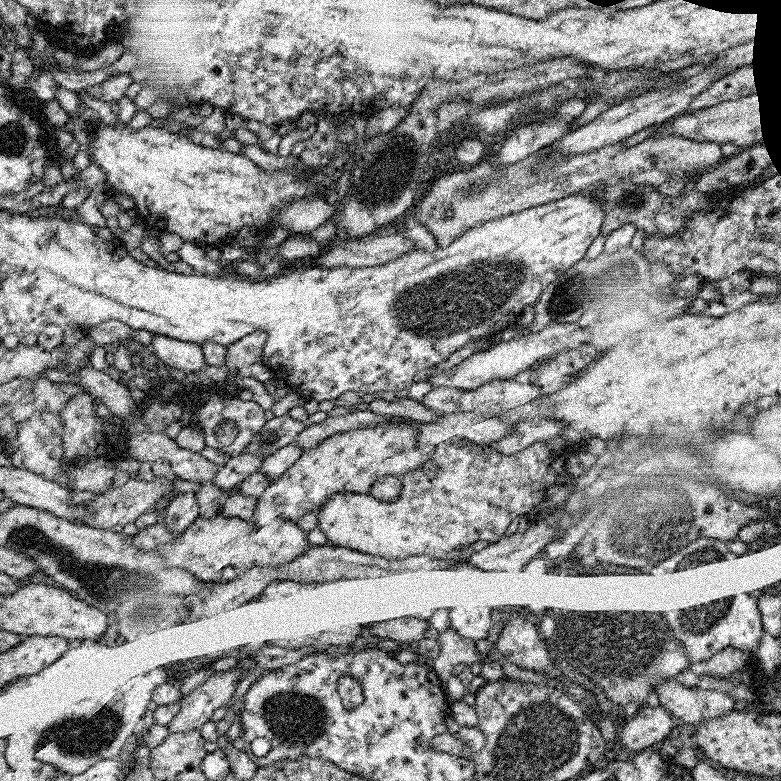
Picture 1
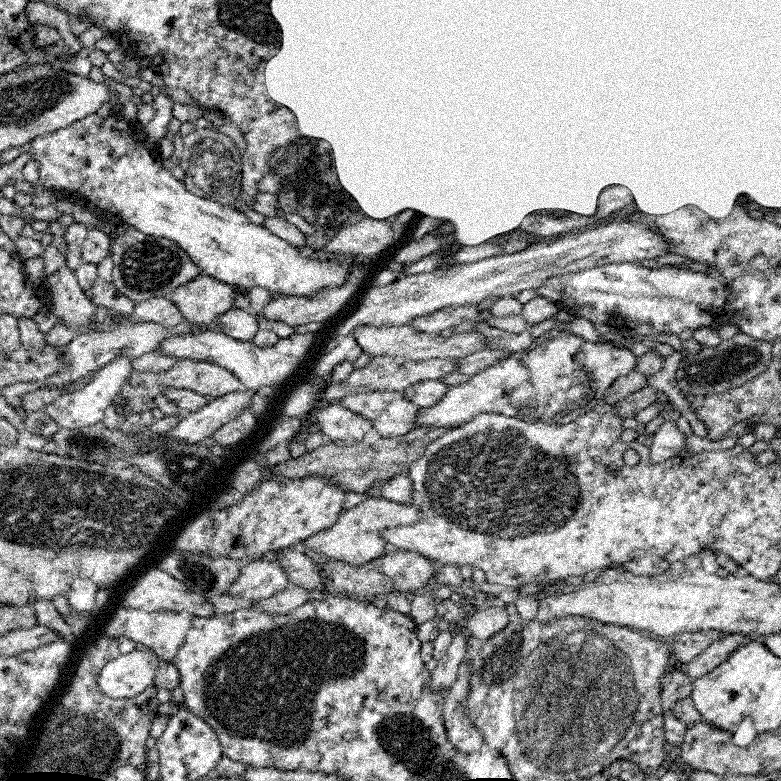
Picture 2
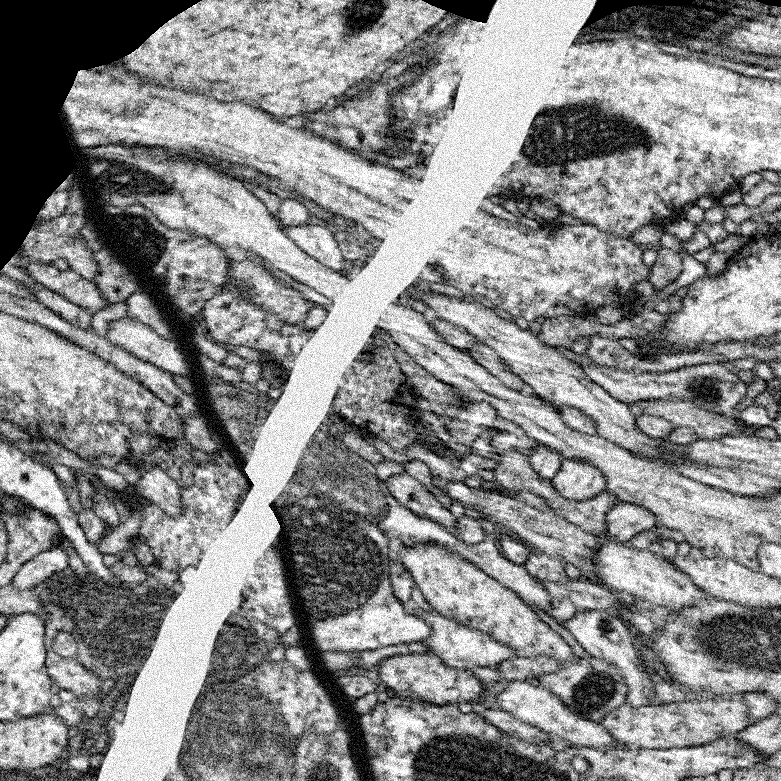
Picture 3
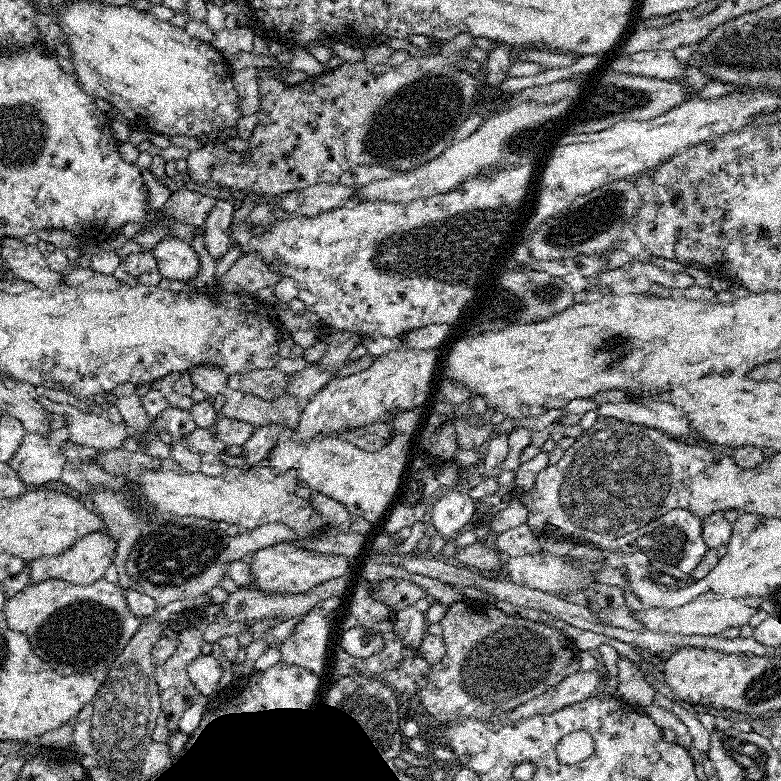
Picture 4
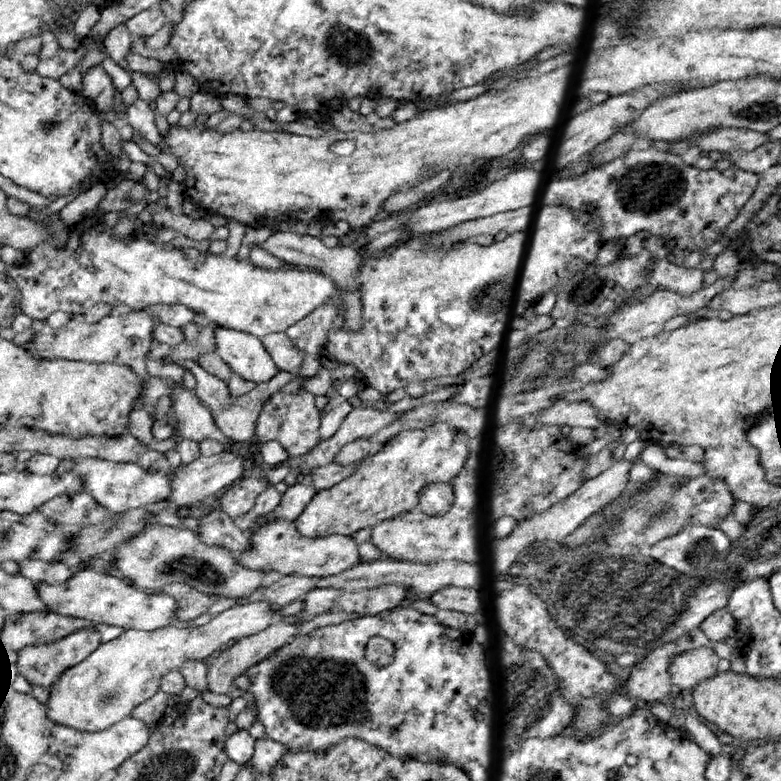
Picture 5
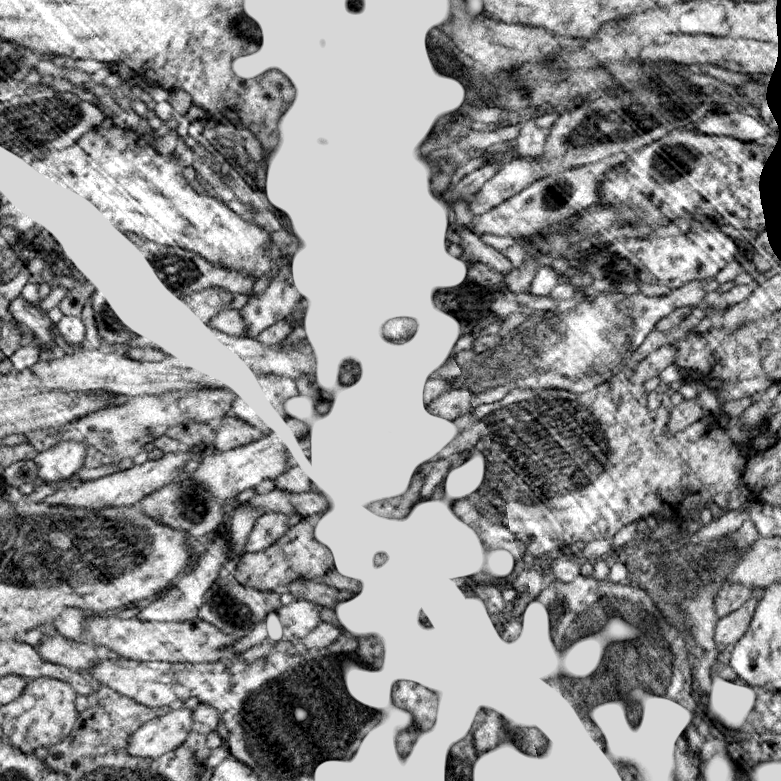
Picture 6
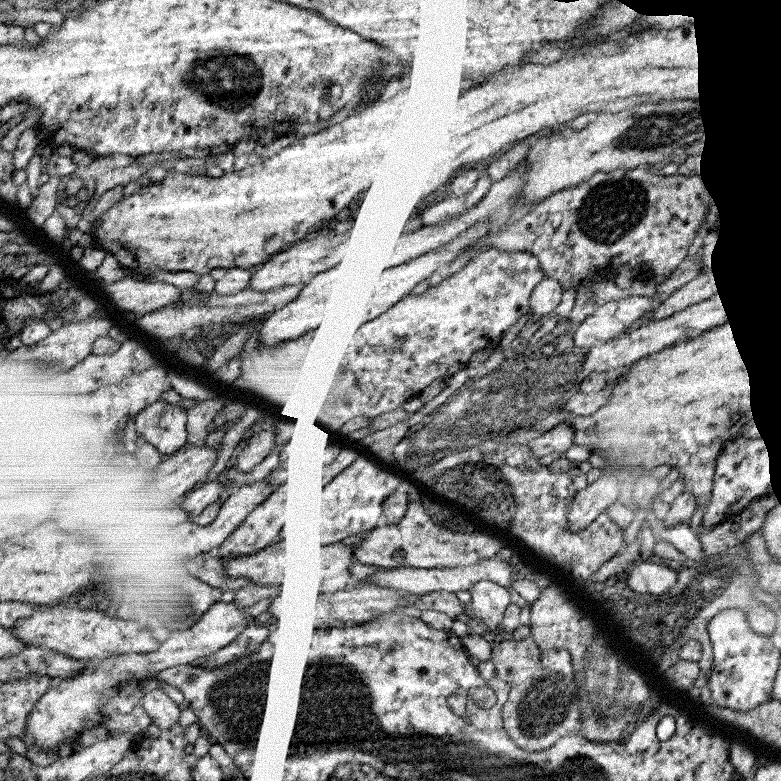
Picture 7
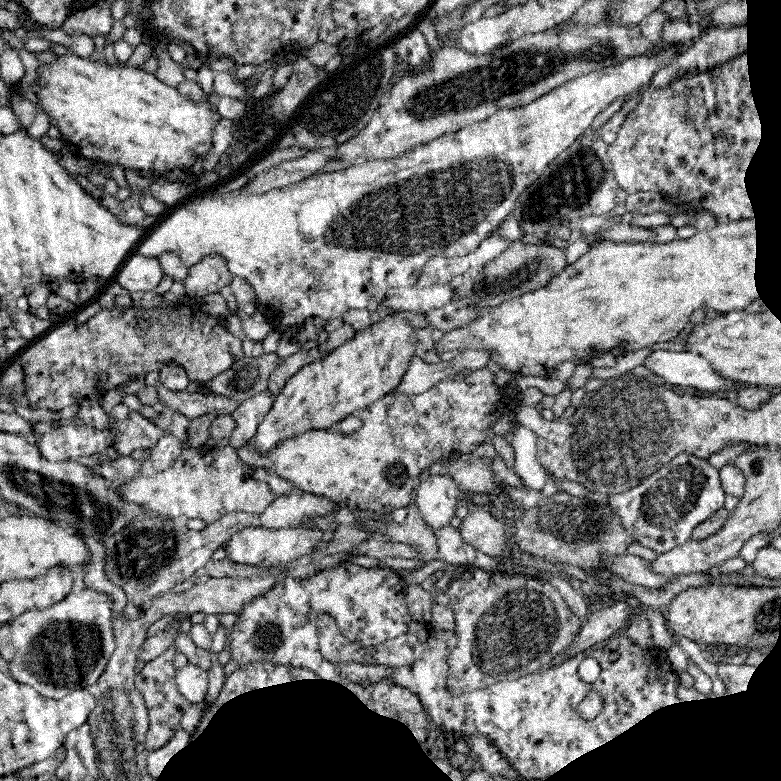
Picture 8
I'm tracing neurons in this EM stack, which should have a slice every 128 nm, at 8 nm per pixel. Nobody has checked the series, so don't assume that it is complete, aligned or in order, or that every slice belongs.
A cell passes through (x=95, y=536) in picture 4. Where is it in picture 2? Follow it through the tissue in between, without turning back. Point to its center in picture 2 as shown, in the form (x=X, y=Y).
(x=12, y=689)

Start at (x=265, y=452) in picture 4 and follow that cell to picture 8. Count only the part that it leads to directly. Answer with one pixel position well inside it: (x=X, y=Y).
(x=247, y=418)

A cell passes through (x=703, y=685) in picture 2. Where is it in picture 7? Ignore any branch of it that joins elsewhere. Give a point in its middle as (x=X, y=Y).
(x=745, y=664)

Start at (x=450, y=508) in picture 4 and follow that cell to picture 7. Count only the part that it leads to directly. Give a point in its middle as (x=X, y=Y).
(x=489, y=599)

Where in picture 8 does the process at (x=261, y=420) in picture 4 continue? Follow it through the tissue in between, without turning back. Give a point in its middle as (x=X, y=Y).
(x=203, y=403)

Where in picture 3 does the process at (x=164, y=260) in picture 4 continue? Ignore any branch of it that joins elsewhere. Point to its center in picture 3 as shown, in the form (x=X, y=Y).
(x=576, y=479)

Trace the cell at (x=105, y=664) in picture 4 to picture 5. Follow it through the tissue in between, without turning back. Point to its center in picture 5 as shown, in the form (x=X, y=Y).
(x=122, y=674)

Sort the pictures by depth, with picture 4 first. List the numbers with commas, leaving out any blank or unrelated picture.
4, 8, 1, 5, 7, 3, 6, 2

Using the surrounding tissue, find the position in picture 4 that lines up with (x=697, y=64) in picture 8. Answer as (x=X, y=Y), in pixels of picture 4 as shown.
(x=749, y=130)

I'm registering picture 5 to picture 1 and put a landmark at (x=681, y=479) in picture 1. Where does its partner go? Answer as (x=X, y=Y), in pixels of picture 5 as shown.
(x=685, y=471)

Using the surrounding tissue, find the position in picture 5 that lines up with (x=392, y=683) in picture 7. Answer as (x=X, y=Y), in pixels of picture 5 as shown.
(x=403, y=674)

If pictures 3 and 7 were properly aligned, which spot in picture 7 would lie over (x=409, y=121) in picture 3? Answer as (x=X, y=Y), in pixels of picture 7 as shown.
(x=305, y=88)

